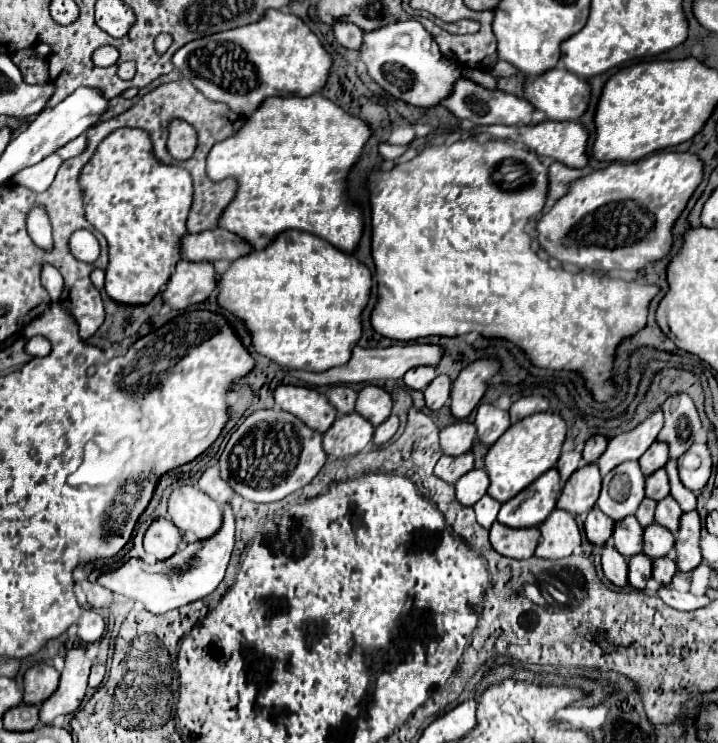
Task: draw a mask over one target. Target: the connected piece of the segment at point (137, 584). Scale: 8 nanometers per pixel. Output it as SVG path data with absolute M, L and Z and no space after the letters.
M224 506L222 528L212 538L188 544L184 550L178 550L172 556L172 570L162 566L160 562L146 564L146 562L134 558L116 570L100 574L98 582L116 594L124 594L132 600L142 602L154 614L162 614L166 610L174 610L174 608L186 606L190 602L196 602L196 600L208 596L210 592L214 592L216 586L224 578L228 560L230 560L230 554L234 548L234 524L236 524L236 520L234 520L232 508Z

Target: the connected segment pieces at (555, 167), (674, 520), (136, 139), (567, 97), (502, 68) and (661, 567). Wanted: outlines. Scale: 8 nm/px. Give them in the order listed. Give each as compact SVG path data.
M552 162L550 164L550 190L548 190L548 197L546 198L545 206L542 213L546 213L551 210L557 200L560 200L566 192L568 192L568 184L572 180L578 180L582 178L582 170L576 170L576 168L568 168L560 162Z
M668 496L664 498L662 502L658 502L658 508L656 508L656 522L660 526L666 526L670 532L678 532L678 526L680 526L680 516L682 516L682 508L678 506L678 502Z
M116 130L102 140L92 160L80 176L86 192L86 218L104 234L108 242L108 266L105 269L104 289L116 304L144 306L152 302L158 290L168 282L176 262L180 260L180 242L186 236L186 218L192 204L192 178L180 166L162 164L152 154L150 138L142 130Z
M552 68L542 76L528 80L526 100L554 120L580 120L588 110L590 84L566 68Z
M502 60L490 70L490 73L496 76L497 79L504 78L504 76L512 76L512 74L516 74L516 72L518 72L518 70L516 70L512 64L502 62Z
M658 558L654 562L652 578L658 580L660 584L664 584L664 586L670 586L670 582L672 582L672 578L674 578L676 572L678 572L678 568L676 568L674 560L670 560L670 558Z

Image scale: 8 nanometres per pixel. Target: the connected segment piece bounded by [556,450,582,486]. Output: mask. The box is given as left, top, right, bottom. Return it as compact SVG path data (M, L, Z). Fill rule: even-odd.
M576 450L566 452L566 454L560 456L560 460L558 460L558 464L556 464L556 470L558 470L558 474L560 474L560 482L562 482L562 486L564 486L564 484L568 482L568 478L578 470L580 460L582 460L582 454L576 452Z

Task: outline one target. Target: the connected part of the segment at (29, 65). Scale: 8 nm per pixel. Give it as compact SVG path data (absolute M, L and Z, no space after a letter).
M34 48L18 50L18 54L12 54L12 60L20 68L20 72L28 84L44 84L50 80L48 60L42 56L36 56Z

